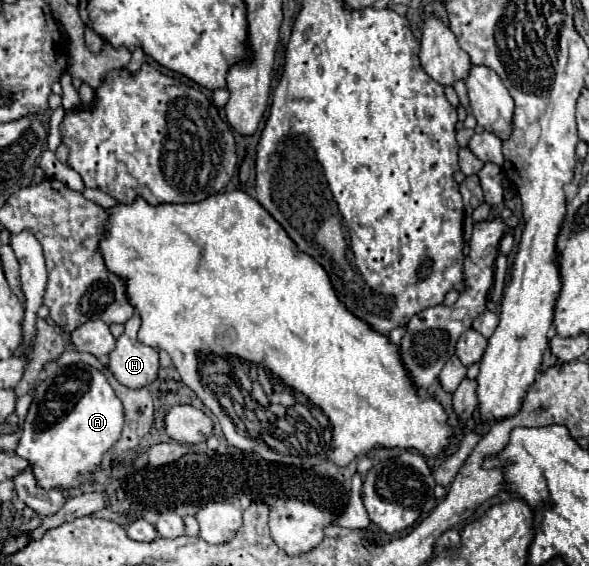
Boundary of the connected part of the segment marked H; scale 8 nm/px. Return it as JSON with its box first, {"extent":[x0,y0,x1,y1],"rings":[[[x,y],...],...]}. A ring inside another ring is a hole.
{"extent":[109,314,159,388],"rings":[[[133,314],[125,322],[125,332],[109,352],[109,370],[127,388],[143,388],[155,382],[159,372],[159,354],[155,348],[137,340],[141,318]]]}

